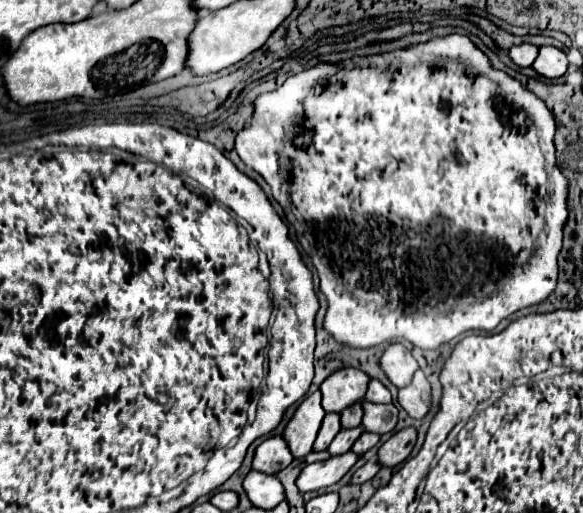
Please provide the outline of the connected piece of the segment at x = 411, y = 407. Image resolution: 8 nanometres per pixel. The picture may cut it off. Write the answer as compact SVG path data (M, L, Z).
M417 370L411 382L399 390L397 400L411 418L423 418L427 414L431 404L431 386L427 384L427 378L421 370Z

